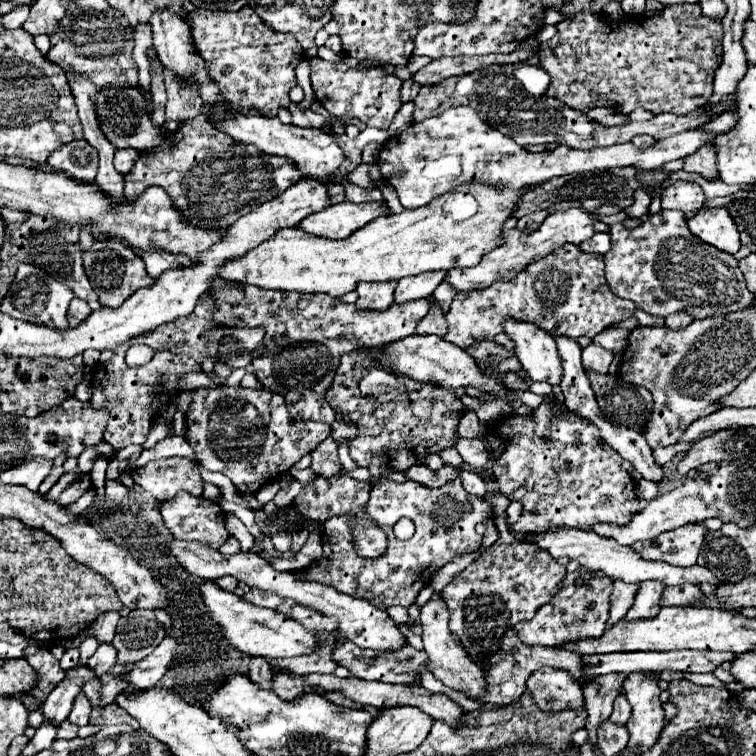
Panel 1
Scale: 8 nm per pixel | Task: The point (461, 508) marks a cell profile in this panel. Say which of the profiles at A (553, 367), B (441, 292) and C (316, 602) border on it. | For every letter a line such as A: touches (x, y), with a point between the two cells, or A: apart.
A: apart
B: apart
C: touches (339, 591)

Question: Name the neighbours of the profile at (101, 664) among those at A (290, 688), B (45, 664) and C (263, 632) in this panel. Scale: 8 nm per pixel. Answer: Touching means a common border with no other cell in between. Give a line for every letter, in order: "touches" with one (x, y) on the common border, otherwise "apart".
A: apart
B: apart
C: apart

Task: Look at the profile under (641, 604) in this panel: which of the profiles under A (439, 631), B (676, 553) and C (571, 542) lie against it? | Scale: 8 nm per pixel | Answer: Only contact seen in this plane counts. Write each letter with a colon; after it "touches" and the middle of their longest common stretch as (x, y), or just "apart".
A: apart
B: apart
C: touches (652, 580)

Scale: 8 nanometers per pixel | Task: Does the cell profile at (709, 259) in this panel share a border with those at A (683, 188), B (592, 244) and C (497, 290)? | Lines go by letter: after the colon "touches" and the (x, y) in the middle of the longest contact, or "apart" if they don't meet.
A: touches (676, 209)
B: touches (610, 243)
C: touches (612, 290)

